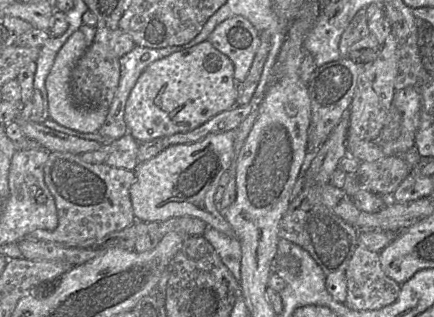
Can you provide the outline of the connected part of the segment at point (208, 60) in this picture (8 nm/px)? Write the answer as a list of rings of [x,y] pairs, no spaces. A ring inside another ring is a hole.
[[[207,40],[156,60],[144,69],[128,96],[124,112],[128,133],[140,143],[189,132],[234,107],[237,84],[231,60]]]

